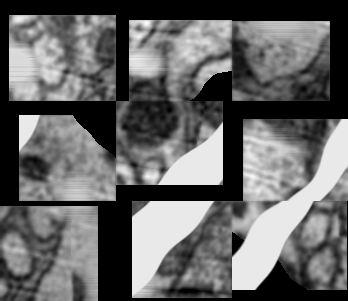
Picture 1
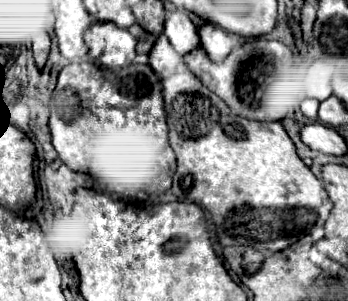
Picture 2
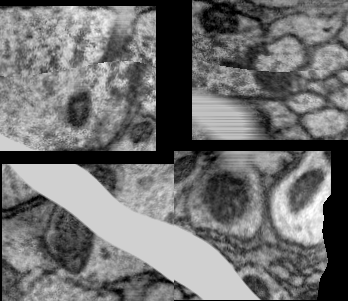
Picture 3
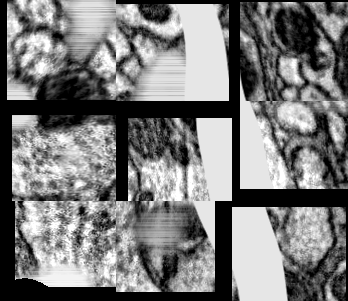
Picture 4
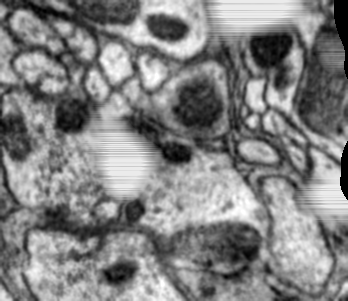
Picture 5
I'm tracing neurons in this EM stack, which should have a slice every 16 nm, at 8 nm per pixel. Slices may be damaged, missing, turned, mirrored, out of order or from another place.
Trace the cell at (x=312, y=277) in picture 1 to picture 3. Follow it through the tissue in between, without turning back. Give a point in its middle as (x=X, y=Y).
(x=347, y=98)

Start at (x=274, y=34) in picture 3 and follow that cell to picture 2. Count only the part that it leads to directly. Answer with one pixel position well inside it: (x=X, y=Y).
(x=71, y=22)

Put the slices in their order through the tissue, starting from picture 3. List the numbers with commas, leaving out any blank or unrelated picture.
3, 5, 4, 2, 1

